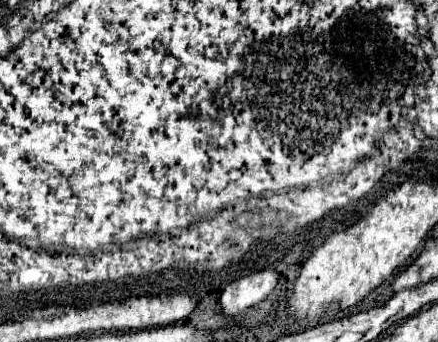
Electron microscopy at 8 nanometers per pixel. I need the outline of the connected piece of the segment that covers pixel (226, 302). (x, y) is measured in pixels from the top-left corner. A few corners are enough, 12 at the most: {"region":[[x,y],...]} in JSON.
{"region":[[270,268],[228,284],[220,296],[224,318],[258,306],[276,288]]}

